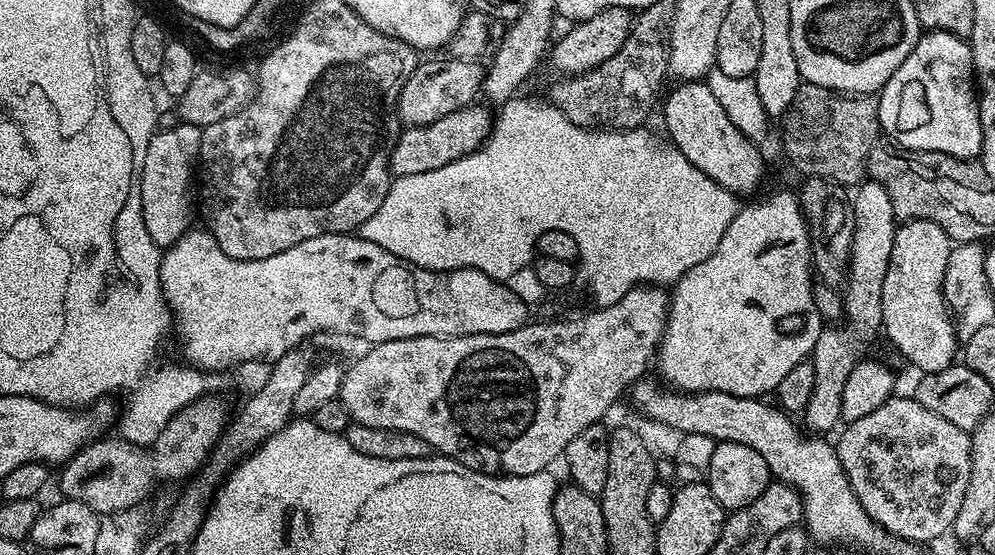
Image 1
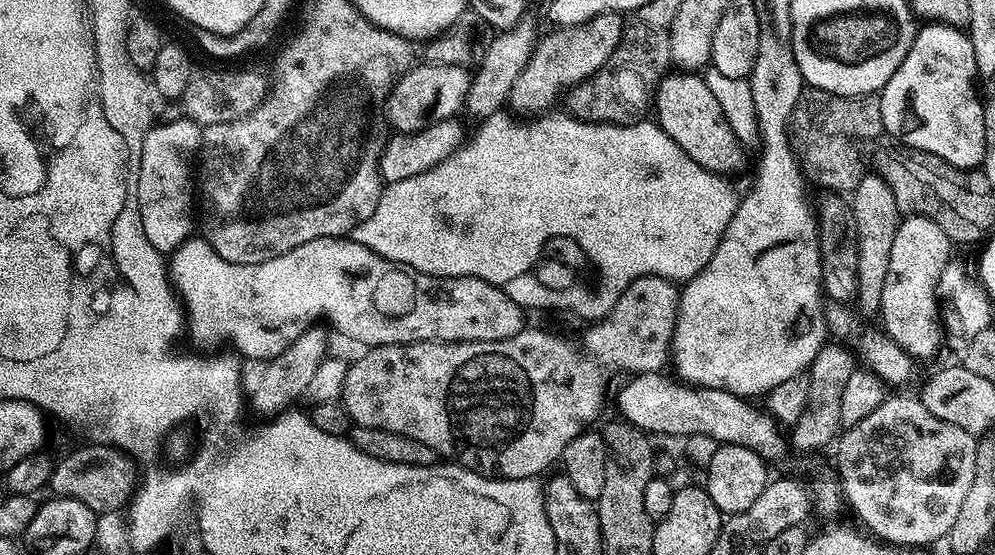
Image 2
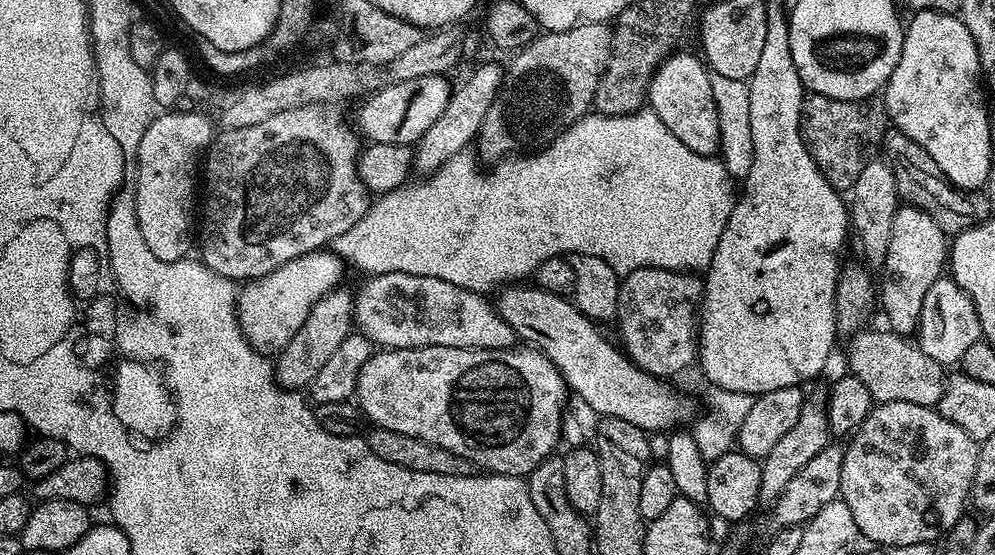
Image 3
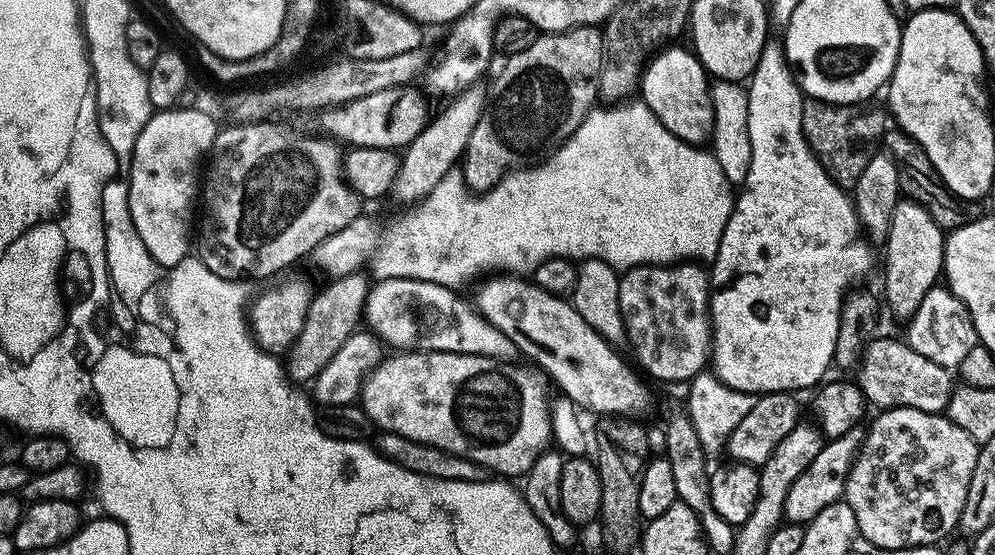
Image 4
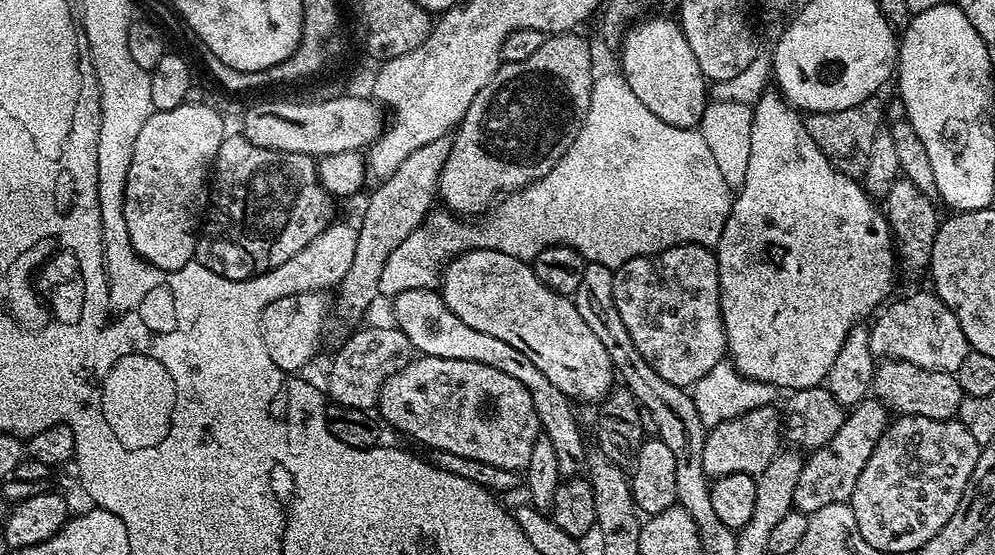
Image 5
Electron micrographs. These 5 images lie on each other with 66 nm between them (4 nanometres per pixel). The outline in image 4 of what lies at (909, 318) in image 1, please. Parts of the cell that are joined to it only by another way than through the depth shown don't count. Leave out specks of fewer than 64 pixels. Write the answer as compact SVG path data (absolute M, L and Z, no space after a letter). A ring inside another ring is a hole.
M901 198L896 203L894 214L890 218L888 239L884 248L884 296L888 304L903 318L909 318L917 310L919 303L925 298L927 292L938 284L944 271L944 242L945 229L930 218L930 214L920 204L913 200Z

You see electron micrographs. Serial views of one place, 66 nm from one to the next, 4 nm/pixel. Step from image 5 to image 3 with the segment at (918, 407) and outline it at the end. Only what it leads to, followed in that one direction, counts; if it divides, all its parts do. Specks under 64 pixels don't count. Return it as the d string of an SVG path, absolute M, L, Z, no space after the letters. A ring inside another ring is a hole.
M865 328L861 331L852 335L847 341L848 345L848 366L847 368L851 375L859 378L860 381L863 382L863 385L866 386L868 391L870 392L873 401L875 403L889 404L890 402L914 402L915 405L926 405L928 407L935 407L939 405L940 399L942 398L942 394L944 393L944 385L946 383L946 368L945 365L939 364L934 359L930 358L930 356L926 355L921 351L920 347L915 343L910 342L908 344L905 340L907 340L903 335L899 333L893 332L889 329L882 328L882 330L872 330L873 328Z

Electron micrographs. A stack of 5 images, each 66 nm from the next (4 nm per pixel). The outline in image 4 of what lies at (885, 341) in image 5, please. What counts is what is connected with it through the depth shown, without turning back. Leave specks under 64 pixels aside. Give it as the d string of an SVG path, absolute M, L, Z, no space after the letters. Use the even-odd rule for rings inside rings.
M937 284L927 292L907 324L908 330L904 335L907 344L924 358L949 370L957 369L970 350L979 345L977 331L965 304L942 284Z

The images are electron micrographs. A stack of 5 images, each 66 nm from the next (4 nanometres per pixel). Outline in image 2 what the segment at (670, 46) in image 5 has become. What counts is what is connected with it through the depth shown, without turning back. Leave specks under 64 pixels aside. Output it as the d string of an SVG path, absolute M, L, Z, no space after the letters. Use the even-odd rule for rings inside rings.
M680 70L673 74L665 75L656 88L654 97L654 116L658 121L660 129L698 166L702 166L711 172L729 174L744 158L740 154L742 146L737 136L726 120L722 108L718 104L717 98L710 92L710 87L704 80L703 75L693 74L688 70Z

